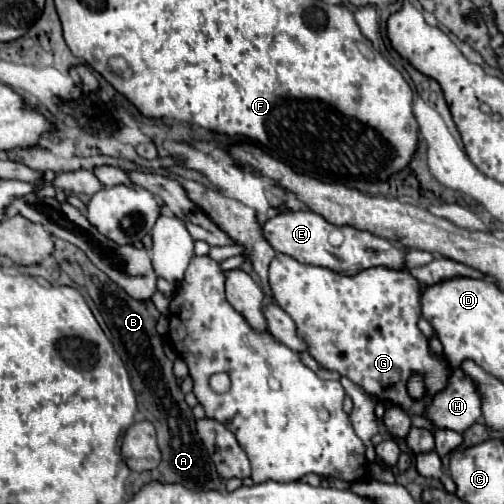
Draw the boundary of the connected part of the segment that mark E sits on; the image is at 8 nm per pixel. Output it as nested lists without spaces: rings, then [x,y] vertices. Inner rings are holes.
[[[312,210],[298,212],[282,212],[268,222],[264,222],[264,236],[270,240],[276,252],[288,254],[294,260],[310,266],[322,266],[334,270],[342,276],[354,276],[368,268],[388,268],[388,270],[404,270],[406,268],[406,248],[396,248],[390,240],[374,236],[370,232],[356,230],[352,226],[334,226],[326,222],[320,214]]]

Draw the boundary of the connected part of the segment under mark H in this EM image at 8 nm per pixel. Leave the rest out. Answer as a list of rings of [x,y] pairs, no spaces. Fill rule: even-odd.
[[[460,368],[452,370],[446,388],[436,392],[432,402],[424,410],[424,418],[428,418],[434,428],[454,430],[454,432],[464,432],[474,422],[478,422],[480,416],[482,416],[482,400],[480,400],[480,394],[476,390],[476,384]]]

